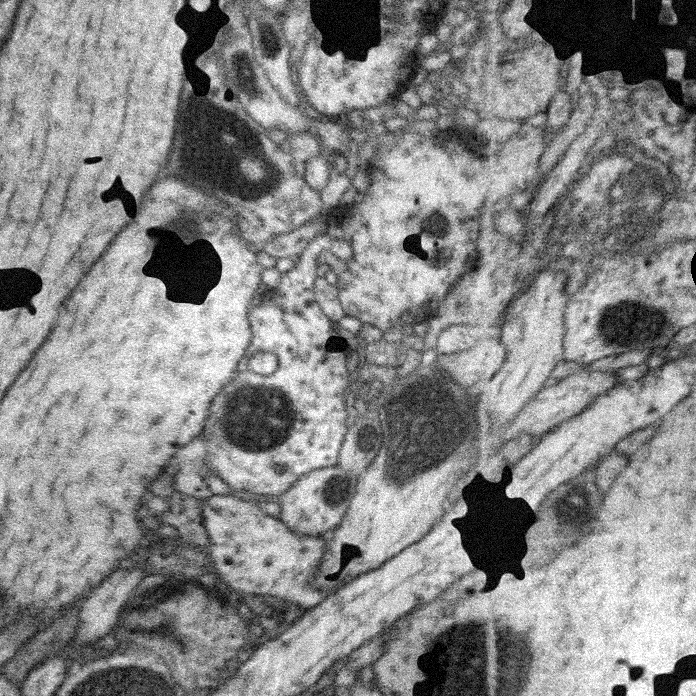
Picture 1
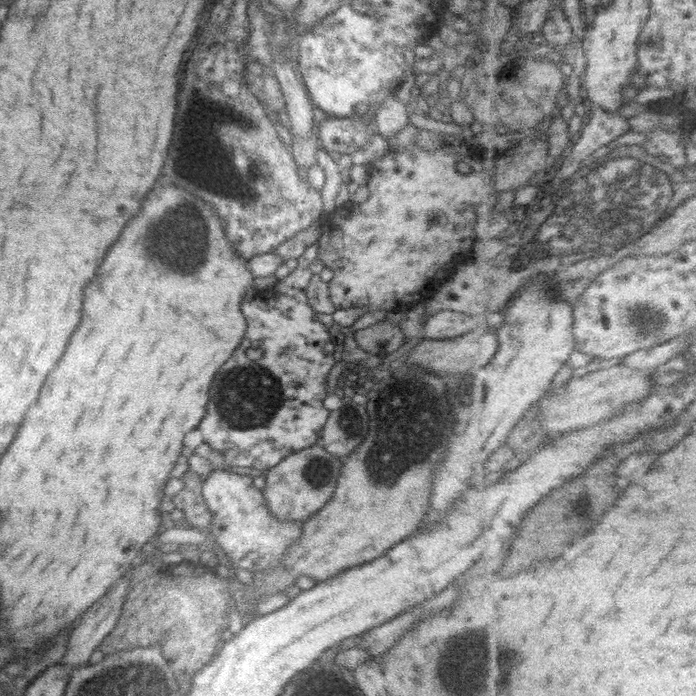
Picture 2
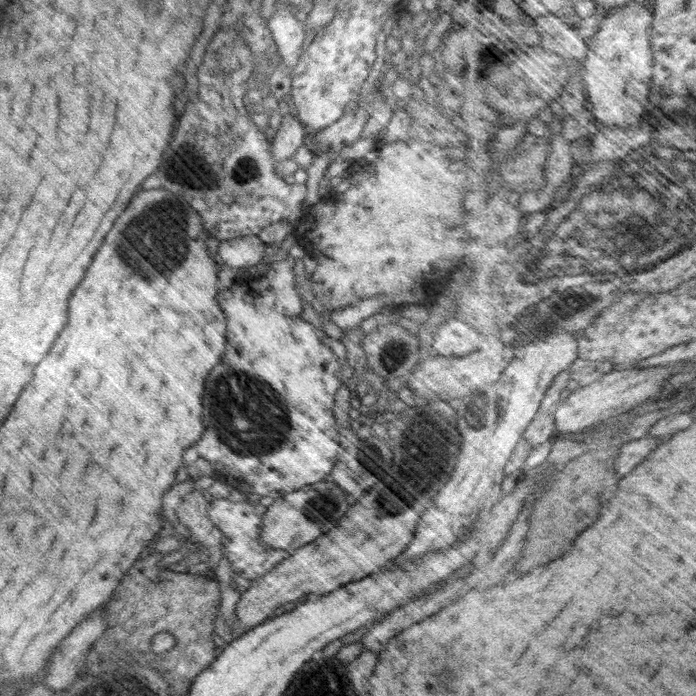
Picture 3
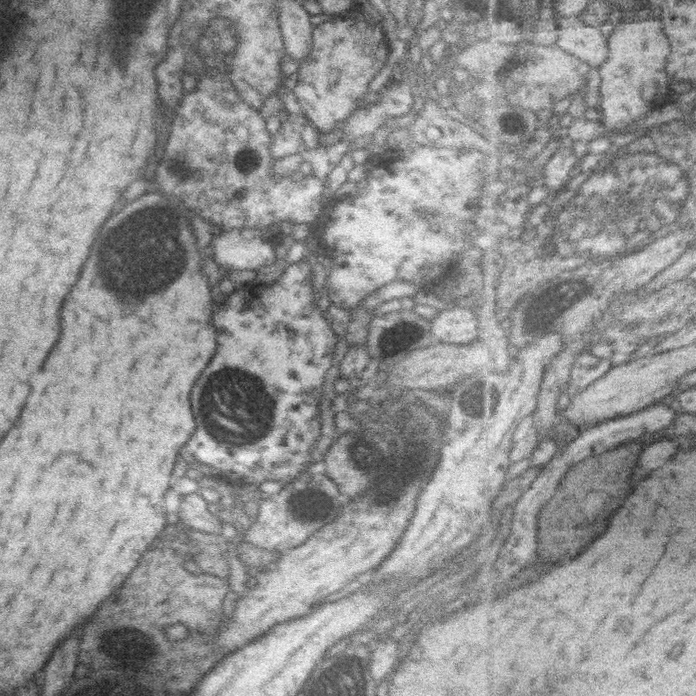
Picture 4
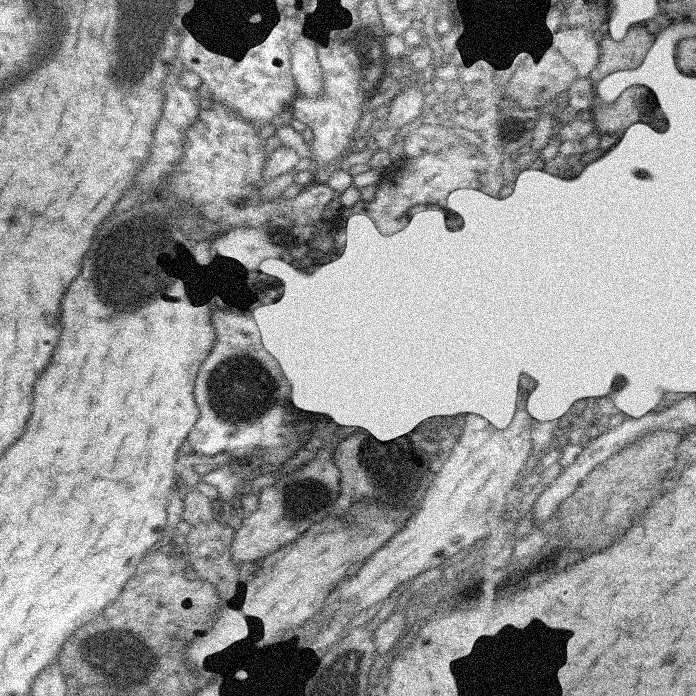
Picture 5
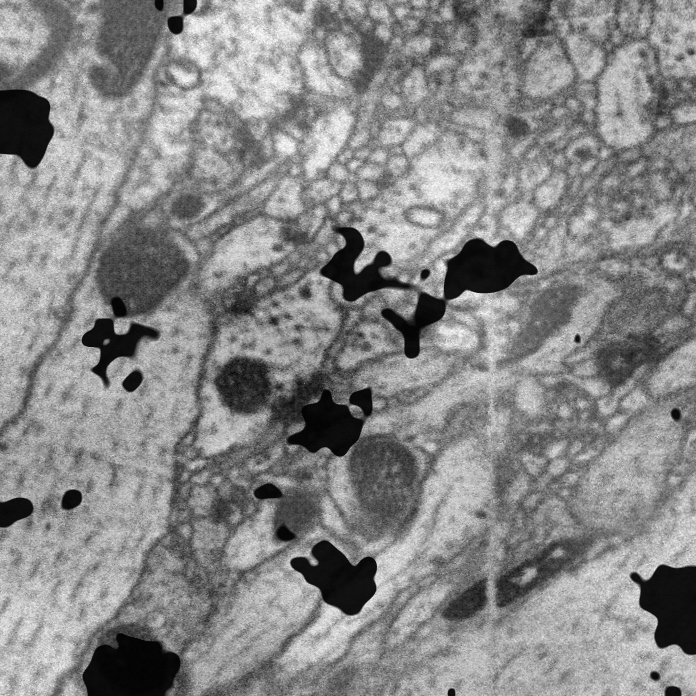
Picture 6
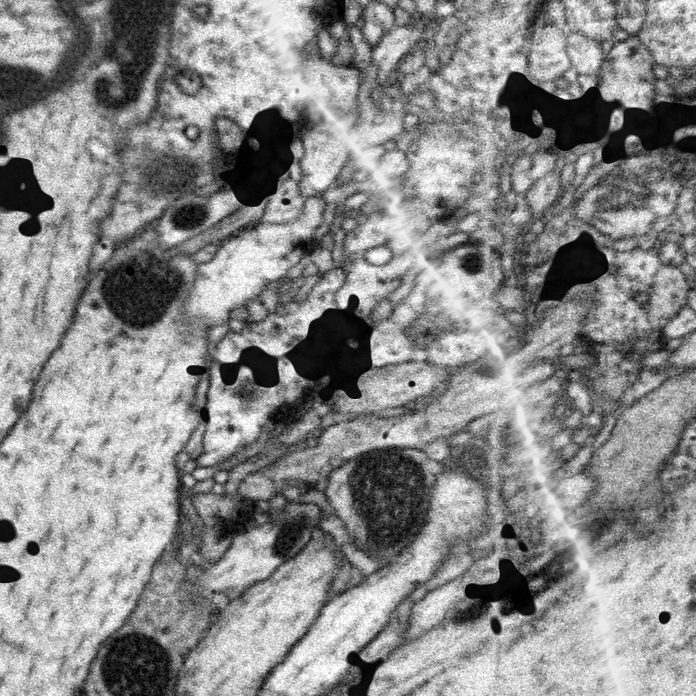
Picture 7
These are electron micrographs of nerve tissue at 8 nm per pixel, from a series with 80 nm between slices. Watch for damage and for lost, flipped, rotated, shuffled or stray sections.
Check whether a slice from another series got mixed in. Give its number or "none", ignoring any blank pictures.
none

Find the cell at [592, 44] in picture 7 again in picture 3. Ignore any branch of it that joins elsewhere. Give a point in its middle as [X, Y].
[561, 38]

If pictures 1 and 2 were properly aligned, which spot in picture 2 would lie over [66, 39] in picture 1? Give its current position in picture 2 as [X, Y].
[52, 56]

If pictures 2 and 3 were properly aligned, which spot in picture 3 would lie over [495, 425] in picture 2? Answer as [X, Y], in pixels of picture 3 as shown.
[505, 439]

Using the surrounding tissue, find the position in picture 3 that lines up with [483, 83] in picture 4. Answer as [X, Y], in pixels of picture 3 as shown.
[463, 73]

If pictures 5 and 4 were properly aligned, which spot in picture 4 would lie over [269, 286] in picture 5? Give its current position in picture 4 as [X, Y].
[266, 289]

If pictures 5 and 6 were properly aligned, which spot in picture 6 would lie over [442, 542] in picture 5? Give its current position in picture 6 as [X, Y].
[438, 547]

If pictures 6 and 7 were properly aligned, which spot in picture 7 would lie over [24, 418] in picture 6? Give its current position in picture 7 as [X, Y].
[28, 426]

